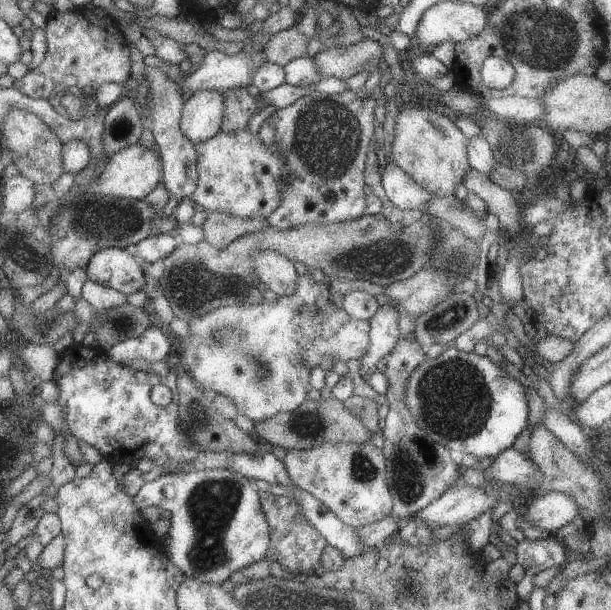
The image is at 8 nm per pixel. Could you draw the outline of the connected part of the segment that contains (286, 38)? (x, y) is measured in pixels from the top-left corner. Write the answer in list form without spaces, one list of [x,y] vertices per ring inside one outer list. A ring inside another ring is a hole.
[[[298,25],[278,31],[271,36],[270,41],[263,46],[267,62],[285,66],[291,60],[303,57],[308,52],[310,38],[300,32]]]

